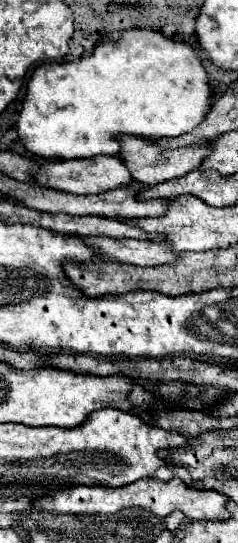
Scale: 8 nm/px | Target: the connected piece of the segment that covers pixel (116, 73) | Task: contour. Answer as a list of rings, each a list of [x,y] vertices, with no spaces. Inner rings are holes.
[[[126,29],[118,41],[100,43],[88,57],[56,63],[48,61],[34,69],[26,99],[18,119],[18,135],[24,147],[48,159],[88,159],[96,155],[116,155],[120,143],[116,135],[134,135],[144,139],[178,137],[204,119],[212,105],[210,75],[206,73],[196,49],[188,43],[174,41],[162,31]]]

